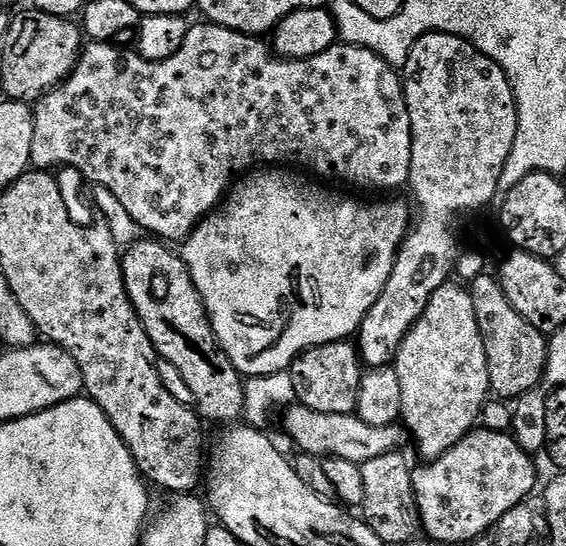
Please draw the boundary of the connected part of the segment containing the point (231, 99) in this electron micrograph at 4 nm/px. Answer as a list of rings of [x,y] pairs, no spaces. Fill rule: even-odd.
[[[211,22],[199,23],[200,24],[193,23],[191,27],[189,27],[188,33],[186,34],[186,42],[182,42],[182,50],[178,50],[178,54],[174,54],[174,58],[166,58],[165,60],[159,60],[158,62],[150,62],[146,58],[142,58],[140,53],[135,50],[129,50],[129,52],[127,52],[124,48],[115,48],[117,45],[112,42],[85,43],[80,54],[80,61],[77,62],[76,68],[68,76],[68,79],[57,88],[53,88],[51,92],[46,93],[41,100],[35,101],[34,146],[32,147],[31,167],[36,170],[56,170],[56,167],[58,167],[59,164],[65,164],[66,167],[73,168],[76,172],[81,172],[81,174],[89,180],[89,185],[110,190],[110,194],[114,194],[114,198],[118,198],[118,202],[122,202],[122,206],[126,206],[126,211],[130,213],[130,218],[134,218],[134,222],[138,222],[138,226],[141,230],[164,242],[173,242],[172,240],[183,242],[187,240],[188,235],[200,225],[200,221],[205,220],[208,215],[221,207],[222,201],[227,197],[230,189],[233,187],[234,181],[237,178],[243,177],[245,174],[251,173],[257,166],[295,166],[297,169],[305,168],[305,170],[300,170],[303,170],[305,173],[313,172],[313,174],[308,173],[313,177],[323,178],[325,181],[345,180],[348,184],[357,184],[360,188],[369,188],[370,191],[376,192],[372,194],[392,194],[395,193],[392,192],[395,188],[405,187],[405,185],[408,184],[410,158],[412,157],[412,123],[410,122],[410,114],[408,113],[406,98],[404,97],[404,82],[401,73],[393,68],[392,65],[387,64],[381,56],[374,54],[365,48],[354,46],[353,44],[337,42],[333,48],[326,50],[322,54],[318,54],[314,58],[306,58],[305,60],[282,60],[274,55],[273,49],[269,47],[263,39],[250,36],[246,32],[235,32],[234,30],[223,28],[222,26],[218,26]]]

